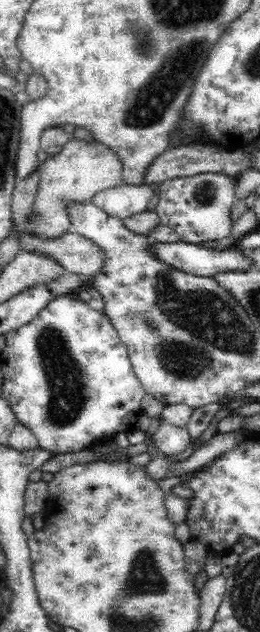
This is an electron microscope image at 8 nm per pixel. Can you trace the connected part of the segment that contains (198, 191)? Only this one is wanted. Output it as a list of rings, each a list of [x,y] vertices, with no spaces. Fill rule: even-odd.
[[[203,173],[174,178],[158,185],[156,213],[160,225],[172,229],[180,240],[194,245],[208,240],[222,240],[232,231],[231,207],[236,201],[236,179],[228,174]]]

